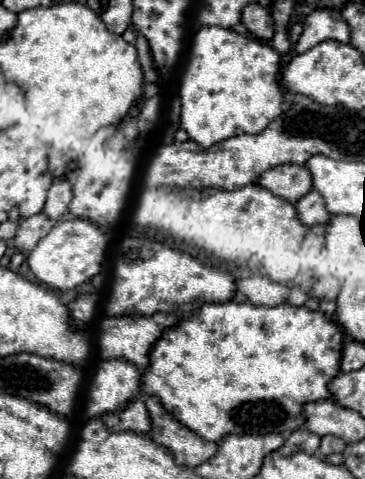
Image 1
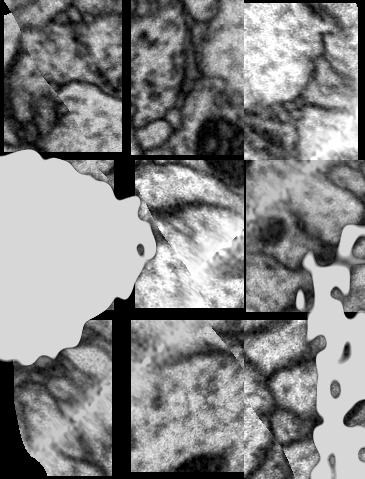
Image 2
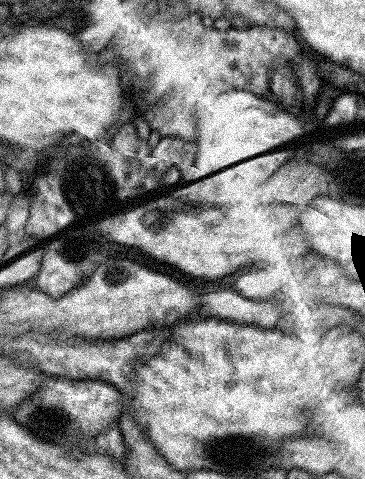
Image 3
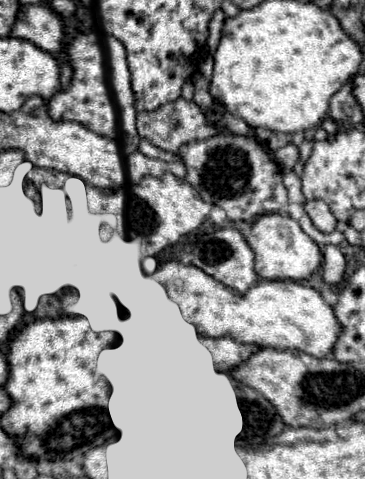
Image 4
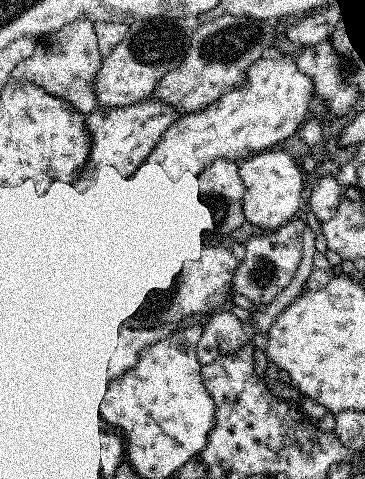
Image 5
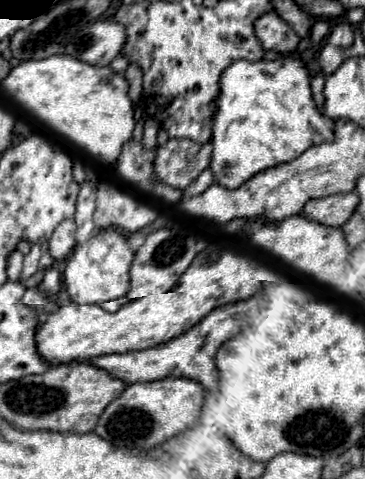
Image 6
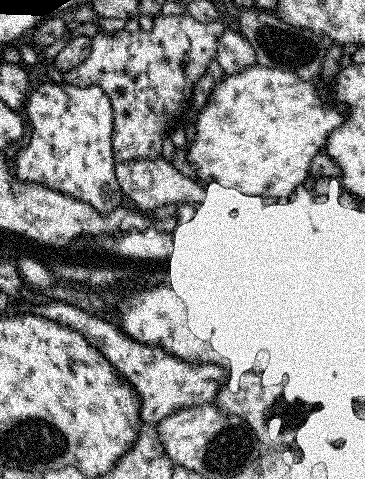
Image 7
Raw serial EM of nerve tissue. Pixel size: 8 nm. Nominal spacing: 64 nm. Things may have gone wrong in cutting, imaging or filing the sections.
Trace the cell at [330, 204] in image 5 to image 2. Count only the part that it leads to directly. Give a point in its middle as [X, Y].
[353, 179]

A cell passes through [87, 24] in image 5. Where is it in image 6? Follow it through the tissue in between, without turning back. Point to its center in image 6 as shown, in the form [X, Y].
[220, 464]

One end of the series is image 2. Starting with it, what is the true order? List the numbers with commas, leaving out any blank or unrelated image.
2, 1, 3, 6, 4, 7, 5

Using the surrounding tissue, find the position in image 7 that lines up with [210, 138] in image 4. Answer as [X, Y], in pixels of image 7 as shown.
[195, 200]

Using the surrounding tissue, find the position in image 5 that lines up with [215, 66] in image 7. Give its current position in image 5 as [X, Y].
[332, 420]

